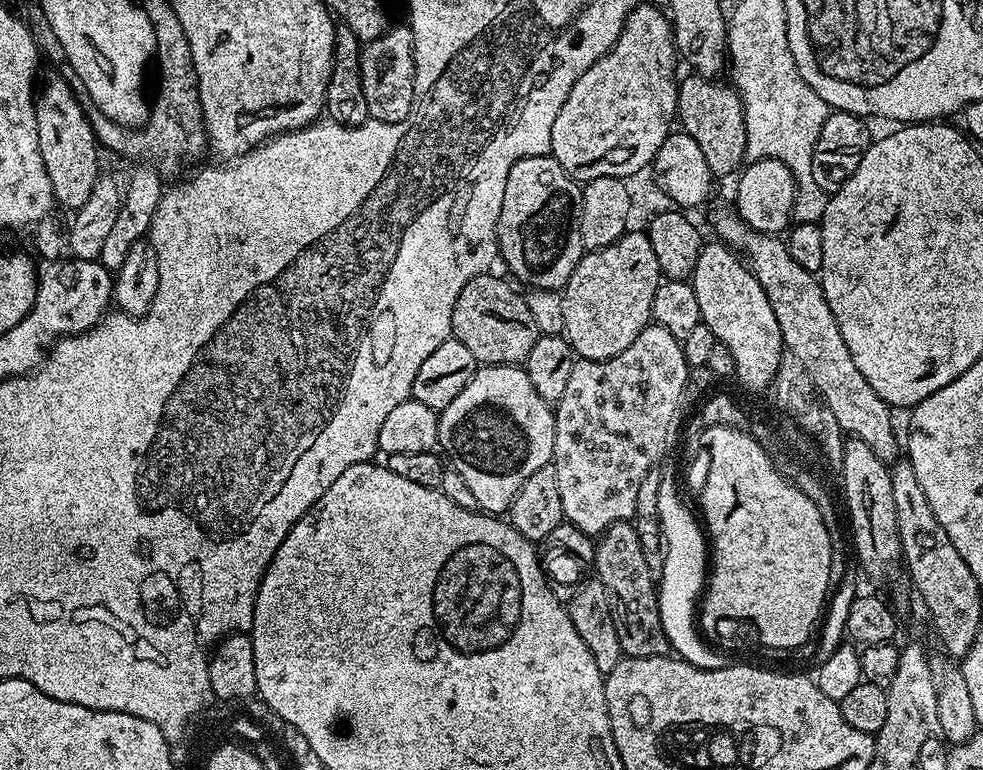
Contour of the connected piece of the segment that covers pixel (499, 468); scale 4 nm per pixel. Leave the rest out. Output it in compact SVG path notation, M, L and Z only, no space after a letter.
M514 364L477 367L470 382L466 382L462 394L458 394L458 398L454 398L450 406L442 409L439 417L439 447L444 448L443 455L450 467L462 474L466 486L470 486L470 494L474 494L476 499L476 508L485 513L507 513L518 490L522 490L522 482L526 482L526 478L530 478L534 470L542 470L542 466L552 462L556 413L553 405L538 396L538 390L534 390L534 385L523 367Z

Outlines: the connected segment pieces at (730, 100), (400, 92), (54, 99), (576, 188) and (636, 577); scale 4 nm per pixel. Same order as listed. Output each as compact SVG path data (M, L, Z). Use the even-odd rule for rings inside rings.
M688 74L676 89L676 115L679 127L698 142L713 177L728 176L746 160L746 122L740 95L731 83L720 78Z
M389 27L376 40L368 40L360 53L360 73L362 74L362 94L366 94L368 115L381 124L402 122L410 114L414 102L414 38L411 27Z
M48 71L52 72L39 77L39 88L34 96L38 150L42 150L42 166L46 166L46 178L50 180L53 201L59 207L61 204L64 208L75 210L84 205L86 198L90 198L90 190L94 190L96 181L102 175L102 152L74 88L66 82L66 78L62 78L60 71Z
M551 154L547 156L523 156L510 170L506 178L506 194L502 194L502 214L498 214L496 243L498 256L504 264L529 289L541 288L555 292L563 289L564 283L574 274L574 266L586 251L580 233L580 197L582 188L577 181L562 170Z
M623 520L612 524L600 533L595 546L594 576L606 590L614 630L618 630L618 642L624 656L654 658L669 655L670 645L662 630L658 584L650 566L646 566L646 554L642 554L642 542L638 542L635 523Z

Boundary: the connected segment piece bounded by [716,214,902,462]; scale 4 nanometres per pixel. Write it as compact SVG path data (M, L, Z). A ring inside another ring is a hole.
M740 215L718 217L716 232L720 235L717 236L719 243L728 245L741 257L754 278L758 278L758 286L766 290L766 298L770 298L770 310L774 310L774 318L778 318L778 330L782 330L785 349L798 358L806 370L810 370L814 386L818 386L842 432L866 442L866 446L870 446L870 450L874 450L880 460L895 461L901 455L902 448L896 445L896 432L892 429L893 409L885 400L878 398L878 394L874 394L870 382L862 378L862 370L854 366L854 358L850 358L850 350L846 350L846 342L842 342L838 322L834 322L834 314L830 314L830 306L817 273L802 270L802 266L790 258L787 243L779 235L756 232Z

